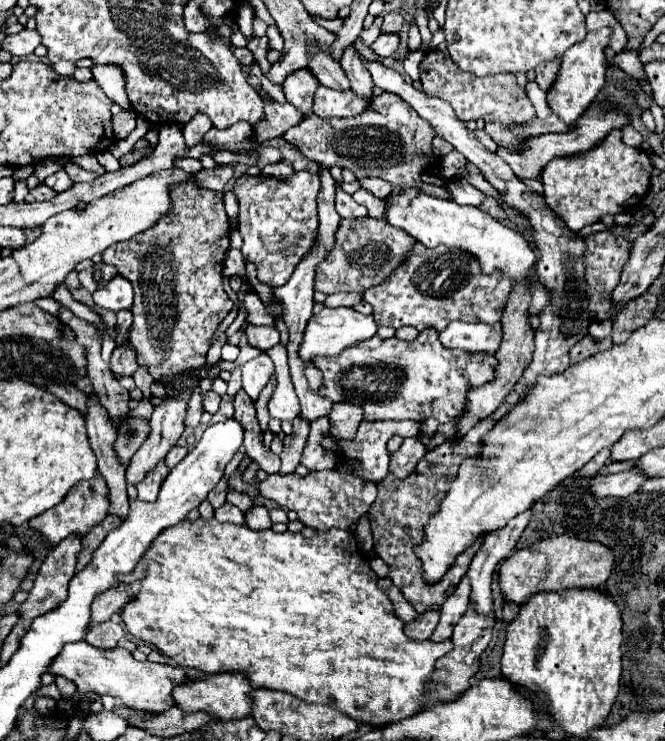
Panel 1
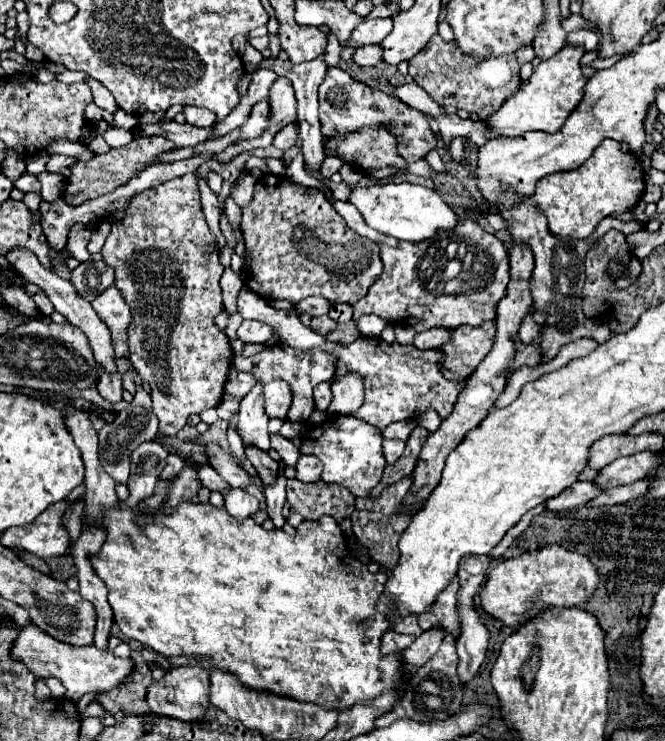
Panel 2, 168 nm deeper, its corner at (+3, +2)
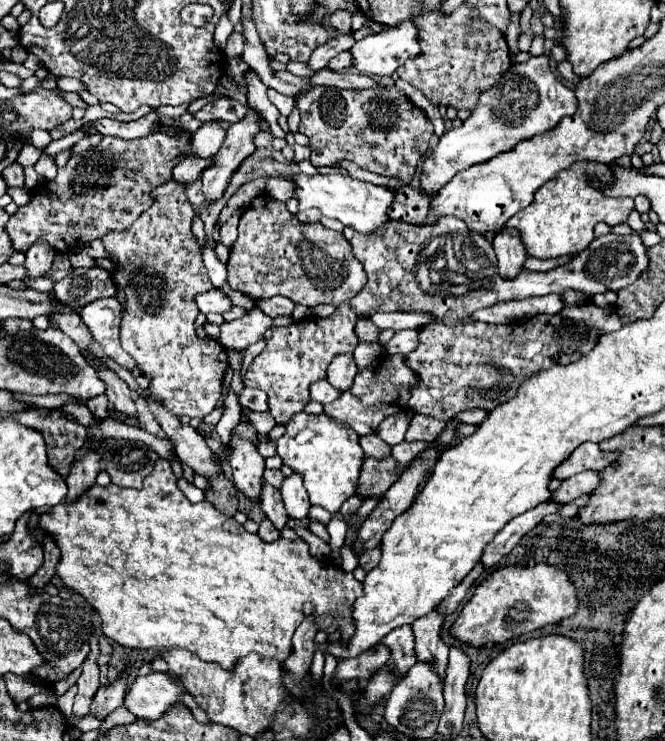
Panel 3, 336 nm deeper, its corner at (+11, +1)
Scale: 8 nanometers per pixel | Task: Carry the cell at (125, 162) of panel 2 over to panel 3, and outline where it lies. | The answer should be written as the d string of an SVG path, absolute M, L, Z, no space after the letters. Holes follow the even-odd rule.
M159 123L159 129L143 139L103 137L93 151L77 155L73 153L67 165L57 171L57 177L47 183L43 181L35 189L31 189L29 203L19 207L17 213L9 217L5 231L9 233L13 249L25 253L37 241L45 241L57 253L69 255L71 251L81 249L85 243L105 237L109 231L127 231L133 225L133 221L153 205L153 189L171 179L171 169L177 165L177 157L189 153L189 143L191 135L183 135L183 129L179 125Z

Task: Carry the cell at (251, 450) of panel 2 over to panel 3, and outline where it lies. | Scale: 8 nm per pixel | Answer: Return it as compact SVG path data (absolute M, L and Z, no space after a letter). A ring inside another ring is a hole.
M263 485L263 495L261 495L261 509L263 513L267 515L267 519L275 525L275 529L283 531L289 517L287 517L287 511L285 511L285 505L281 501L281 493L279 489L271 487L271 485Z

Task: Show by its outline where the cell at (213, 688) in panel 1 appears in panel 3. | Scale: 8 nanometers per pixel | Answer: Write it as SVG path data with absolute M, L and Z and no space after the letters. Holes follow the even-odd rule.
M149 673L135 677L125 693L123 705L137 719L159 719L183 695L185 687L181 681L171 681L165 673Z

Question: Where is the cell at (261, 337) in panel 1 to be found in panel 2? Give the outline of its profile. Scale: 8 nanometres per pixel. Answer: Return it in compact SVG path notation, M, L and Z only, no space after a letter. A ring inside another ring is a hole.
M243 320L243 324L237 330L237 336L243 342L267 342L273 336L273 328L261 324L259 320Z

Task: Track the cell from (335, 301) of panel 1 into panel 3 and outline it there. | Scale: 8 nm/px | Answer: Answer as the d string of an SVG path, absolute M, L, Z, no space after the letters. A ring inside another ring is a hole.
M273 297L273 299L259 299L257 307L269 317L277 317L277 315L291 315L295 303L285 297Z

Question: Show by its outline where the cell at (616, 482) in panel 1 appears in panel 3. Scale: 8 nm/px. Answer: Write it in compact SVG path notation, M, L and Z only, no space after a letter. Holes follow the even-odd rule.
M549 501L529 509L529 513L521 513L521 517L515 517L513 521L509 521L509 525L505 525L505 529L501 529L501 533L497 533L497 537L493 537L493 541L485 547L483 555L481 555L481 565L483 569L491 569L495 567L503 557L507 557L515 545L521 541L521 537L525 533L529 533L537 523L541 523L541 519L545 515L551 515L559 509L561 505L553 505Z

